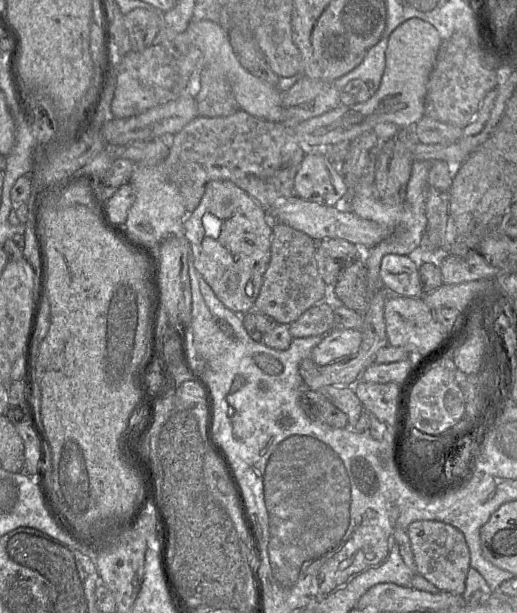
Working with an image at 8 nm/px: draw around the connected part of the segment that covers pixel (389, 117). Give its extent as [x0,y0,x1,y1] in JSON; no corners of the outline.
[294,18,441,146]

